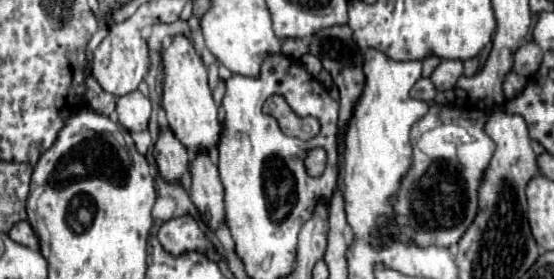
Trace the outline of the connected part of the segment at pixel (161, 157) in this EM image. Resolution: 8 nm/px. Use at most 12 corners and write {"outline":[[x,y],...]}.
{"outline":[[161,131],[155,159],[163,181],[189,173],[189,153],[171,131]]}

